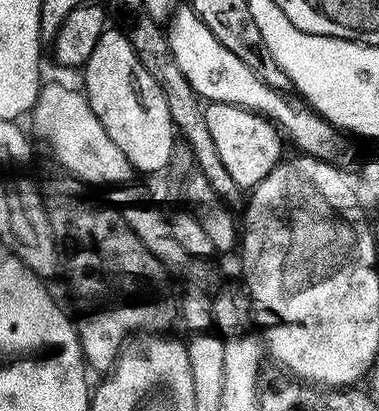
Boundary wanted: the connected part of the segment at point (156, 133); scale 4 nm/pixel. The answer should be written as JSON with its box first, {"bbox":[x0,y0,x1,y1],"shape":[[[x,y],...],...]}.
{"bbox":[82,27,178,174],"shape":[[[105,27],[102,38],[98,38],[94,51],[84,63],[82,75],[82,93],[89,102],[90,110],[135,171],[140,174],[163,173],[170,162],[174,146],[178,143],[178,133],[172,125],[162,86],[153,78],[150,70],[142,66],[134,46],[119,27]]]}

